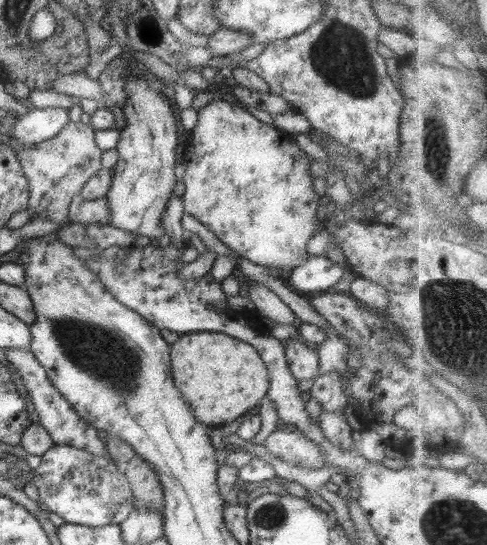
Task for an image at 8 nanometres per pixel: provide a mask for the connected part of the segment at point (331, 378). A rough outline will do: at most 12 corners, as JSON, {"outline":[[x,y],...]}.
{"outline":[[337,371],[317,374],[311,398],[344,414],[348,396]]}

